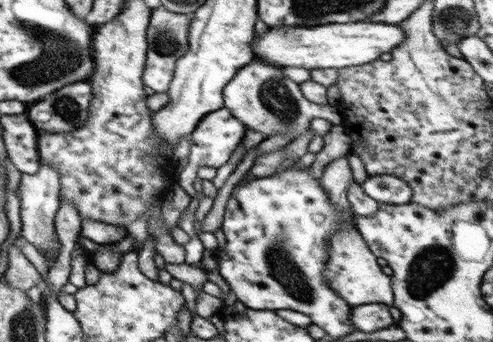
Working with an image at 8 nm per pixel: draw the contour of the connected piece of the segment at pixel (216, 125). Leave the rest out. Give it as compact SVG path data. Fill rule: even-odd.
M221 107L217 111L212 111L205 115L197 124L196 129L189 136L191 141L189 162L184 168L177 183L188 193L193 194L192 183L195 180L196 172L199 167L221 167L231 159L233 152L245 137L247 127L243 125L233 114L226 108Z

